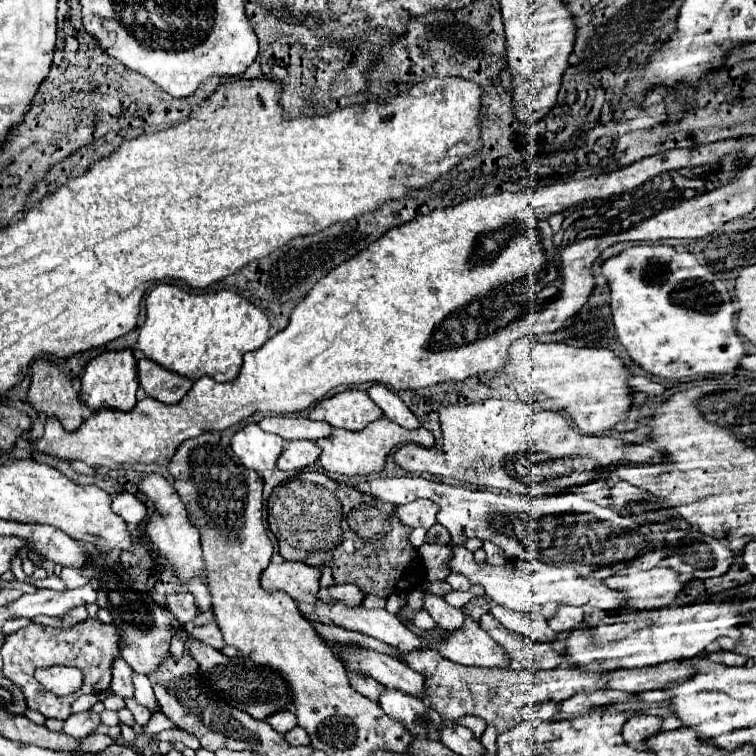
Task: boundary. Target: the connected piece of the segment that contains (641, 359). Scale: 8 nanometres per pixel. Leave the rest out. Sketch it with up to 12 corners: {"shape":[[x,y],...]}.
{"shape":[[673,246],[601,264],[619,342],[647,372],[727,374],[737,304]]}

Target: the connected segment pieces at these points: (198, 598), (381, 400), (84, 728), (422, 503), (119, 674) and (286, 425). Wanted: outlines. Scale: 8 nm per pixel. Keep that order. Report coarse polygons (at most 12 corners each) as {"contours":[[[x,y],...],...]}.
{"contours":[[[193,580],[189,592],[197,602],[197,616],[211,608],[209,588]],[[375,384],[371,400],[389,420],[407,430],[421,426],[403,400]],[[71,714],[63,722],[63,732],[85,738],[99,724],[99,714]],[[431,500],[397,506],[395,516],[411,526],[431,528],[439,508]],[[117,656],[113,662],[111,690],[133,698],[131,666]],[[267,416],[265,432],[283,440],[327,438],[331,426],[301,416]]]}

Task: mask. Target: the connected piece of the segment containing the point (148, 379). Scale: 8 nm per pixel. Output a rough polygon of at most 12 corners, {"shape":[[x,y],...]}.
{"shape":[[149,358],[137,362],[139,384],[163,404],[179,402],[191,378]]}

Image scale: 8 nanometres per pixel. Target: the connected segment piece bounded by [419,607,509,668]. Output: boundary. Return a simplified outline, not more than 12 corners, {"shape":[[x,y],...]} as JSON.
{"shape":[[464,608],[463,626],[431,650],[465,666],[505,668],[509,658]]}

